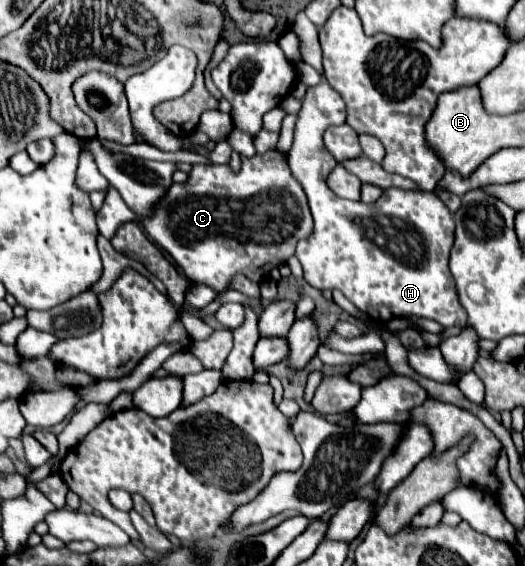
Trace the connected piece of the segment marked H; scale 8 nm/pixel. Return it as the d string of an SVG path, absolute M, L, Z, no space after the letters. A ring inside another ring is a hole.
M321 81L319 85L307 89L307 95L305 95L305 99L303 99L303 107L301 107L301 111L299 111L297 127L295 127L293 147L289 149L289 167L291 167L291 171L293 171L293 177L303 185L303 189L305 189L305 193L307 193L309 207L311 207L311 215L313 215L313 221L315 221L313 233L297 243L297 253L295 253L295 255L299 257L299 261L301 261L301 265L303 265L305 281L307 281L311 287L317 287L317 289L339 289L359 311L367 313L373 321L379 321L379 323L387 323L387 321L391 321L391 319L395 319L395 317L413 317L413 315L415 315L415 317L423 317L423 319L433 319L433 321L441 323L443 327L463 327L463 325L467 323L467 313L463 313L463 307L459 305L459 301L457 301L457 297L455 297L455 281L451 281L451 271L447 269L447 257L449 257L451 245L453 245L453 241L455 241L455 221L453 221L453 215L449 213L449 209L443 205L443 201L439 201L439 197L437 197L435 193L387 189L373 205L365 205L365 203L361 203L361 201L345 201L345 199L339 199L339 197L327 187L327 175L333 171L333 167L337 165L337 161L331 159L331 155L327 153L327 149L325 149L325 145L323 145L323 129L327 129L329 125L343 125L345 119L347 119L345 101L343 101L343 97L341 97L335 89L331 89L331 85L327 85L327 81ZM375 215L385 215L385 217L391 217L393 221L395 221L395 219L401 219L403 223L395 221L395 223L389 225L389 223L383 223L381 219L377 221ZM369 237L383 237L383 249L381 249L381 245L377 245L377 243L371 241Z

